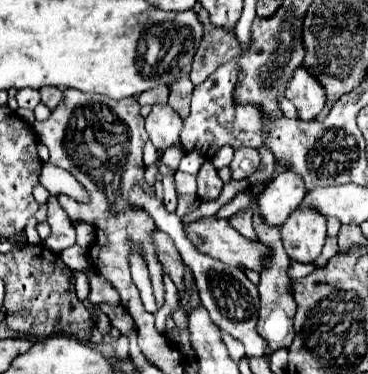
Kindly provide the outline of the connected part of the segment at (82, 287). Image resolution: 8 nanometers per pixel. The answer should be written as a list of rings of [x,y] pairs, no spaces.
[[[81,272],[74,274],[76,295],[79,300],[85,301],[90,293],[90,285],[87,275]]]

